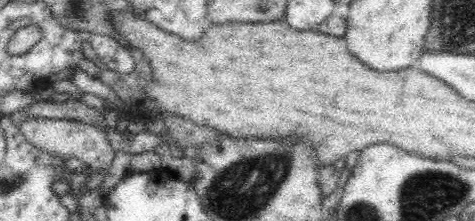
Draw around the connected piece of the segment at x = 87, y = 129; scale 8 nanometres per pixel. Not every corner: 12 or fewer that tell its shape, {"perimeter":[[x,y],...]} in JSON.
{"perimeter":[[30,119],[20,131],[52,157],[112,167],[106,131],[62,119]]}

